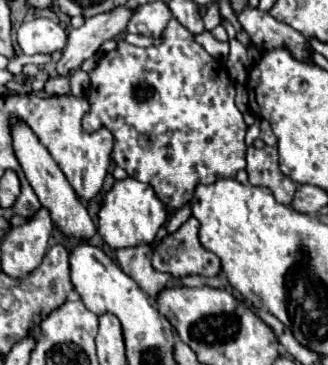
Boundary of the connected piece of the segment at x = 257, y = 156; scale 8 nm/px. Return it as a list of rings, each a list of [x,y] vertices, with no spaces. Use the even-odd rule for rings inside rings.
[[[248,147],[246,151],[246,171],[248,171],[248,181],[256,187],[266,187],[272,191],[274,199],[282,205],[290,205],[296,183],[284,173],[280,173],[276,165],[276,147]]]

